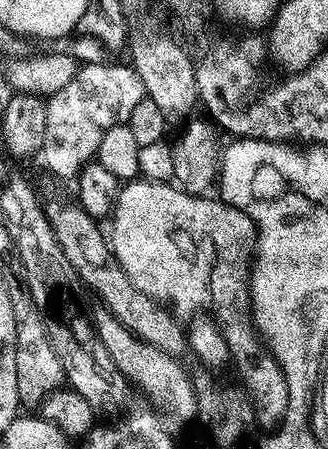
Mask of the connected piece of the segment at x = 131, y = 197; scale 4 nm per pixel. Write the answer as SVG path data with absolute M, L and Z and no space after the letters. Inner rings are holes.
M135 179L129 183L123 184L121 188L119 188L118 202L114 204L114 211L109 224L110 223L110 233L108 229L108 244L112 250L113 260L116 262L117 268L122 269L124 275L128 275L128 279L133 283L134 289L138 293L148 295L159 306L169 307L179 318L186 317L185 319L190 319L195 315L207 313L215 324L218 325L218 330L224 335L224 343L228 343L228 351L230 352L233 368L238 368L238 377L242 380L242 382L240 382L241 388L254 405L255 422L257 422L259 426L269 427L279 414L286 414L288 411L288 400L286 397L286 387L285 384L283 384L284 371L278 365L278 360L270 354L262 338L259 337L250 312L250 270L252 268L252 250L256 244L254 220L244 211L240 211L236 207L226 204L226 202L221 199L215 199L215 201L213 201L210 195L186 193L183 189L179 189L173 184L164 181Z

